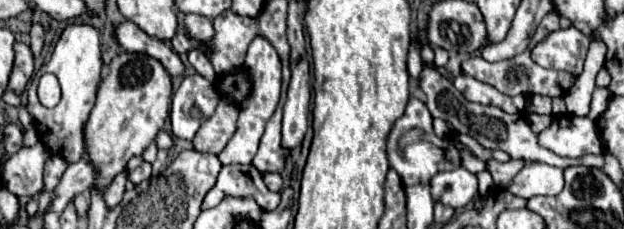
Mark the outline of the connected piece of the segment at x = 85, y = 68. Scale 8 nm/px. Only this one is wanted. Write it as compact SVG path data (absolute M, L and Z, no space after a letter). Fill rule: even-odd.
M68 25L66 31L62 33L60 41L56 43L56 49L52 53L52 59L48 65L42 65L36 75L28 83L28 103L26 109L30 117L36 123L40 141L48 147L52 155L62 157L68 165L76 163L82 153L84 153L84 143L82 143L82 123L86 123L86 115L94 107L94 91L98 89L100 83L100 71L102 71L102 53L100 53L100 33L90 27L90 25ZM44 73L54 73L60 81L62 89L62 99L56 107L46 109L40 105L36 97L36 87L38 79Z

